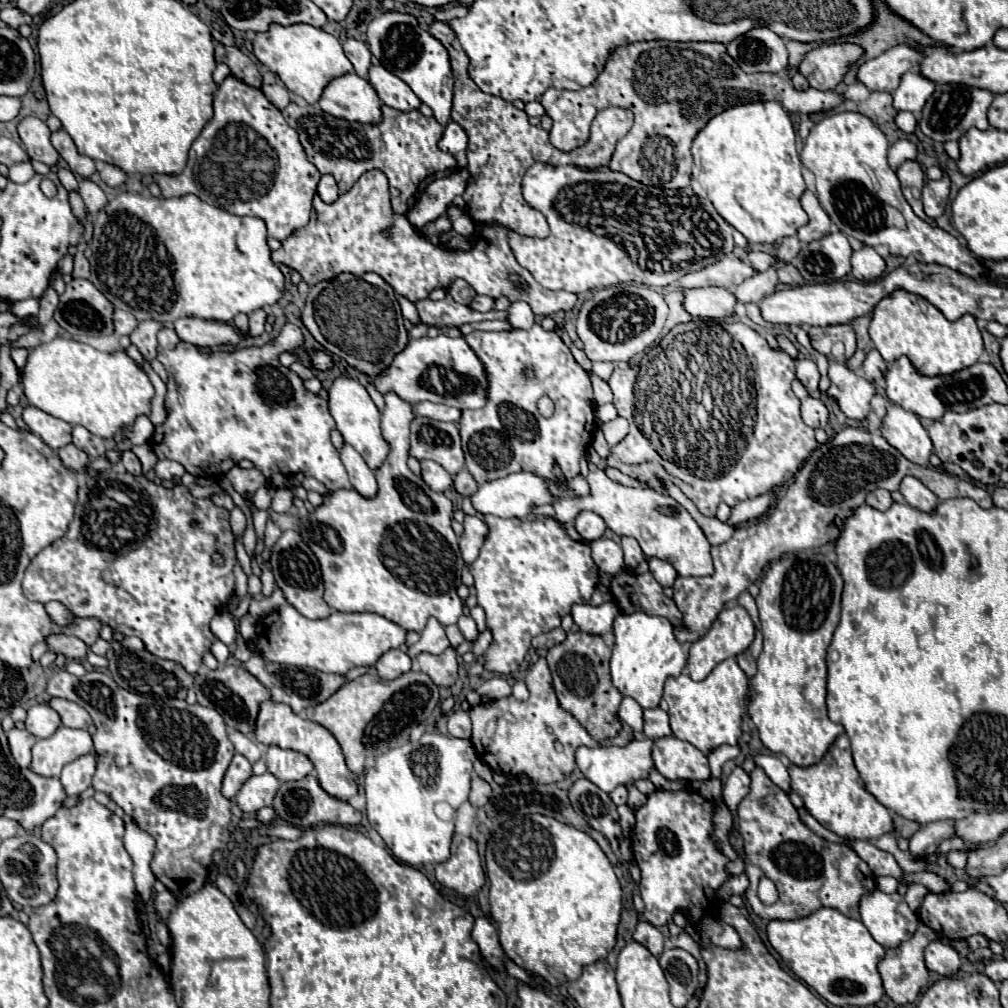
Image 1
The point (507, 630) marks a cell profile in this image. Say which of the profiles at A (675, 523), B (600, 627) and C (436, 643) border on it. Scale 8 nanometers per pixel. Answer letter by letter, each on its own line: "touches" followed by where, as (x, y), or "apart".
A: touches (566, 531)
B: touches (578, 603)
C: apart

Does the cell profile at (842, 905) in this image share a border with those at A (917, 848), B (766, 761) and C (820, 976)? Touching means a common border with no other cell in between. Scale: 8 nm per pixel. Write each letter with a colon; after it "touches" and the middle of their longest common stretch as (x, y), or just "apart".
A: apart
B: touches (770, 779)
C: touches (815, 911)

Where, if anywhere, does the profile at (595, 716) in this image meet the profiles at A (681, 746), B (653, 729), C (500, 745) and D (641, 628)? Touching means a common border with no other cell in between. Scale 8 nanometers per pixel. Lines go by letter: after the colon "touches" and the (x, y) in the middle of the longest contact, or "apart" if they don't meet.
A: apart
B: apart
C: touches (563, 707)
D: touches (610, 674)

